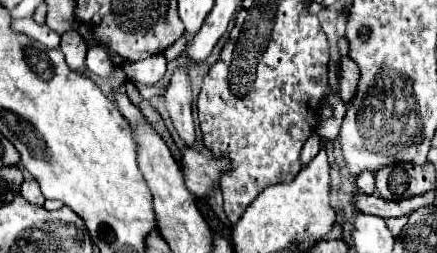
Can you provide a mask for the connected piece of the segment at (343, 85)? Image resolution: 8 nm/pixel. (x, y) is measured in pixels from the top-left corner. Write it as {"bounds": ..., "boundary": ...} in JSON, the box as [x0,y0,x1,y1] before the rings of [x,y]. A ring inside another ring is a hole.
{"bounds":[338,57,356,103],"boundary":[[[342,57],[338,61],[338,93],[346,103],[356,89],[356,63],[350,57]]]}

